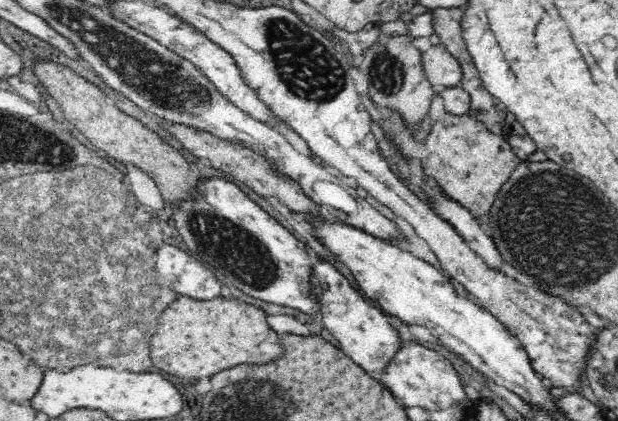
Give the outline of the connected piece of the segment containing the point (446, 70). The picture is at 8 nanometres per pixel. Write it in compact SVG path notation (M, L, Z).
M442 44L432 46L422 54L422 67L426 79L432 85L455 87L461 82L461 65Z

